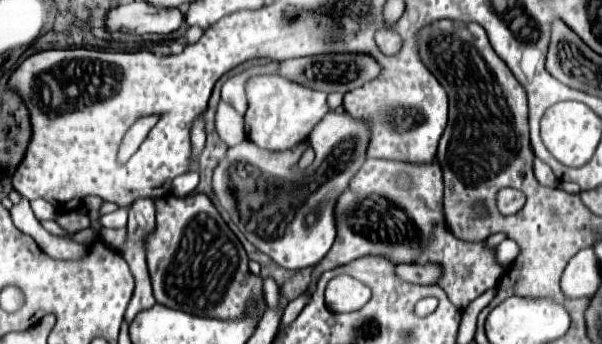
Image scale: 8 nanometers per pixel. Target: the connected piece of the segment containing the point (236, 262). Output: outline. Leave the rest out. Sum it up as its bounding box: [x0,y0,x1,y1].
[147,193,263,319]

